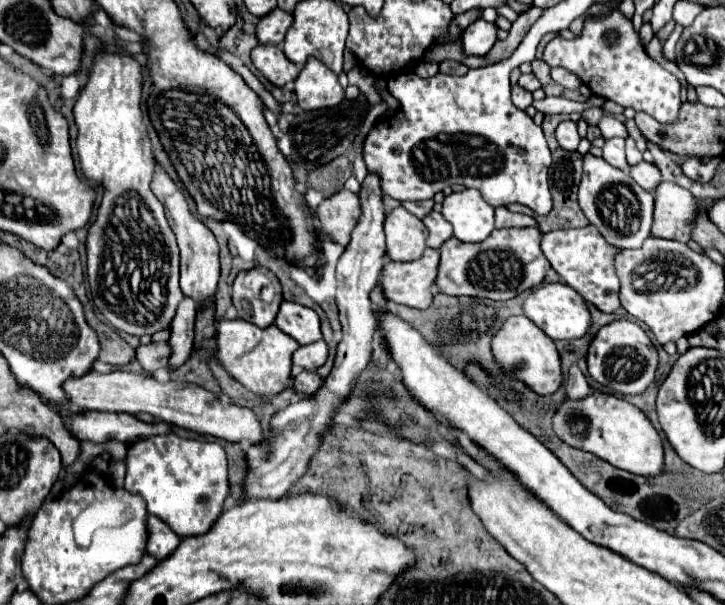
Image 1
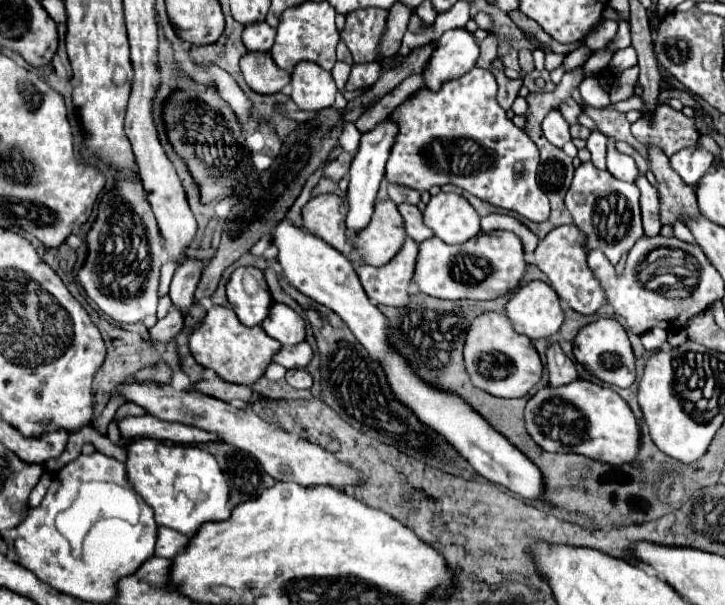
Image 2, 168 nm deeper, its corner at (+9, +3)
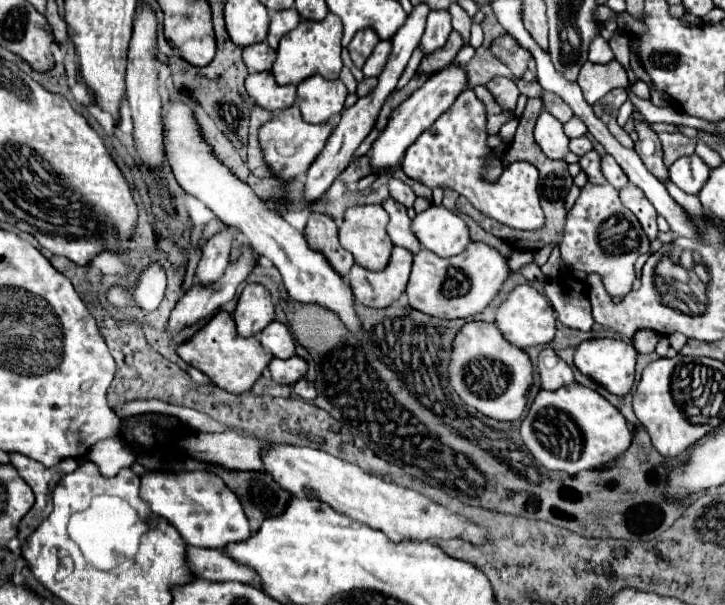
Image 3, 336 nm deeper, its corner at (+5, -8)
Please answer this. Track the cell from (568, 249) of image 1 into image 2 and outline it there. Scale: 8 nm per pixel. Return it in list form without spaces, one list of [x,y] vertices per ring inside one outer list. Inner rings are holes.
[[[560,225],[552,229],[536,247],[532,261],[548,275],[550,285],[558,293],[558,297],[568,303],[574,311],[582,315],[596,313],[602,305],[606,305],[606,293],[588,267],[588,251],[586,251],[586,233],[582,233],[576,225]]]

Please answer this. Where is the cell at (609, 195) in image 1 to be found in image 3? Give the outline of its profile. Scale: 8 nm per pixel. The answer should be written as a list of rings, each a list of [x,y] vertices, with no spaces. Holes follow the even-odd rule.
[[[586,184],[572,210],[566,214],[566,226],[560,242],[562,260],[586,274],[602,276],[602,284],[610,296],[626,296],[634,284],[634,264],[638,256],[646,254],[650,246],[638,218],[622,206],[618,190],[610,184]]]

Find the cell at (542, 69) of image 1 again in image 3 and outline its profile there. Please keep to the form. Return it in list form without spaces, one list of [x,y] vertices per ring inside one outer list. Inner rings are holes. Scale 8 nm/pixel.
[[[502,34],[500,38],[496,38],[492,42],[492,50],[494,56],[500,58],[516,78],[520,78],[526,72],[528,60],[532,58],[530,52],[526,52],[526,48],[522,48],[510,34]]]

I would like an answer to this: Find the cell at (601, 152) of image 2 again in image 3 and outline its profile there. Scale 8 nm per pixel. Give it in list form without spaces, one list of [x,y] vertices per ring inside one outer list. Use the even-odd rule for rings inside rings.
[[[590,150],[588,154],[584,154],[584,156],[578,160],[578,164],[580,164],[582,172],[586,172],[588,182],[592,182],[592,184],[604,184],[604,182],[606,182],[606,178],[602,176],[602,172],[600,172],[600,168],[598,168],[600,156],[598,156],[594,150]]]

